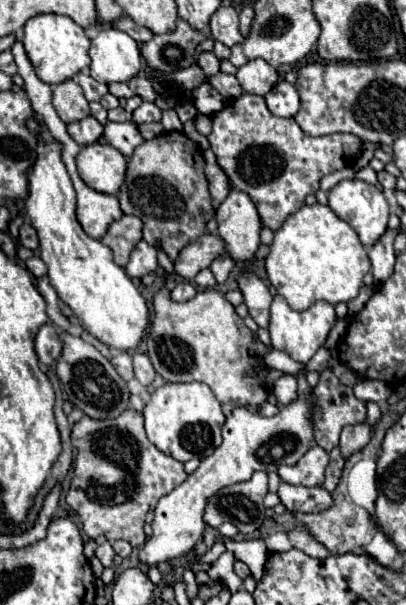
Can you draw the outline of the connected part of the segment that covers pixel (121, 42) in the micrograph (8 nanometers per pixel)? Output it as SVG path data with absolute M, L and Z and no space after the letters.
M116 28L100 30L92 38L90 76L104 84L128 82L142 66L138 42Z

